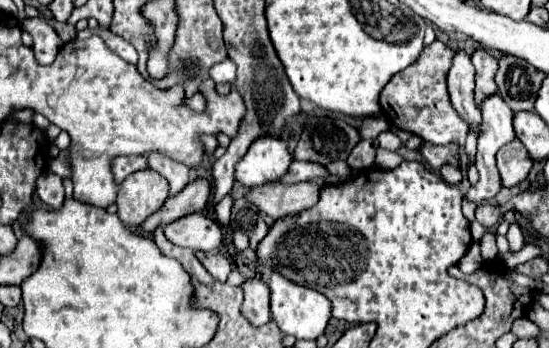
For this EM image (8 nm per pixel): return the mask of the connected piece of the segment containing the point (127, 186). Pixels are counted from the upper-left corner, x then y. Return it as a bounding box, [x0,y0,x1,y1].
[118,169,170,227]

